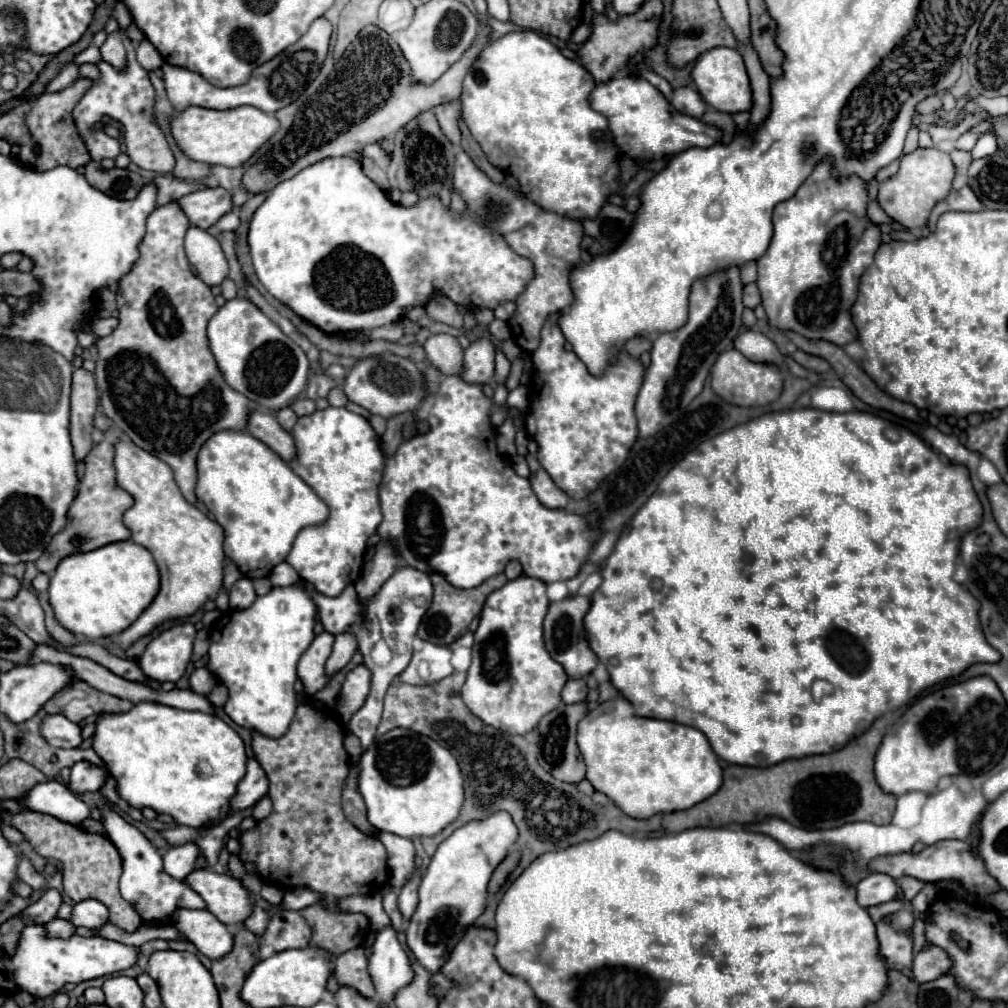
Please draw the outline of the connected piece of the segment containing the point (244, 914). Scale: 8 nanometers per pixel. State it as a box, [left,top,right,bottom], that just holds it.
[185,868,253,926]

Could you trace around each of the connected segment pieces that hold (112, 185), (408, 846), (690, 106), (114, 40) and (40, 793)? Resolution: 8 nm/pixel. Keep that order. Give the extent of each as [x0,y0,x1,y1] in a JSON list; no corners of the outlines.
[[85,160,143,200],[379,832,415,888],[671,86,707,118],[101,32,125,68],[3,780,91,824]]

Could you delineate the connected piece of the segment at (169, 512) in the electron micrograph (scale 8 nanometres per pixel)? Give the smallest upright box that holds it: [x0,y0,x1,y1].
[115,440,225,650]

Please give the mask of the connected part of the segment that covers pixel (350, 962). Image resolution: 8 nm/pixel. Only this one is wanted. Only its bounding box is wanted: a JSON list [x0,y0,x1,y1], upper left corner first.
[335,946,375,998]

